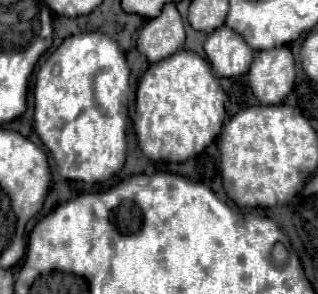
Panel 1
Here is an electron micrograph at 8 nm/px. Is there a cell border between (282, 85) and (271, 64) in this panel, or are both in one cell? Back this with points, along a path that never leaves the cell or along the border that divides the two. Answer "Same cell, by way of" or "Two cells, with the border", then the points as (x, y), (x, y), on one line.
Same cell, by way of (274, 75)

